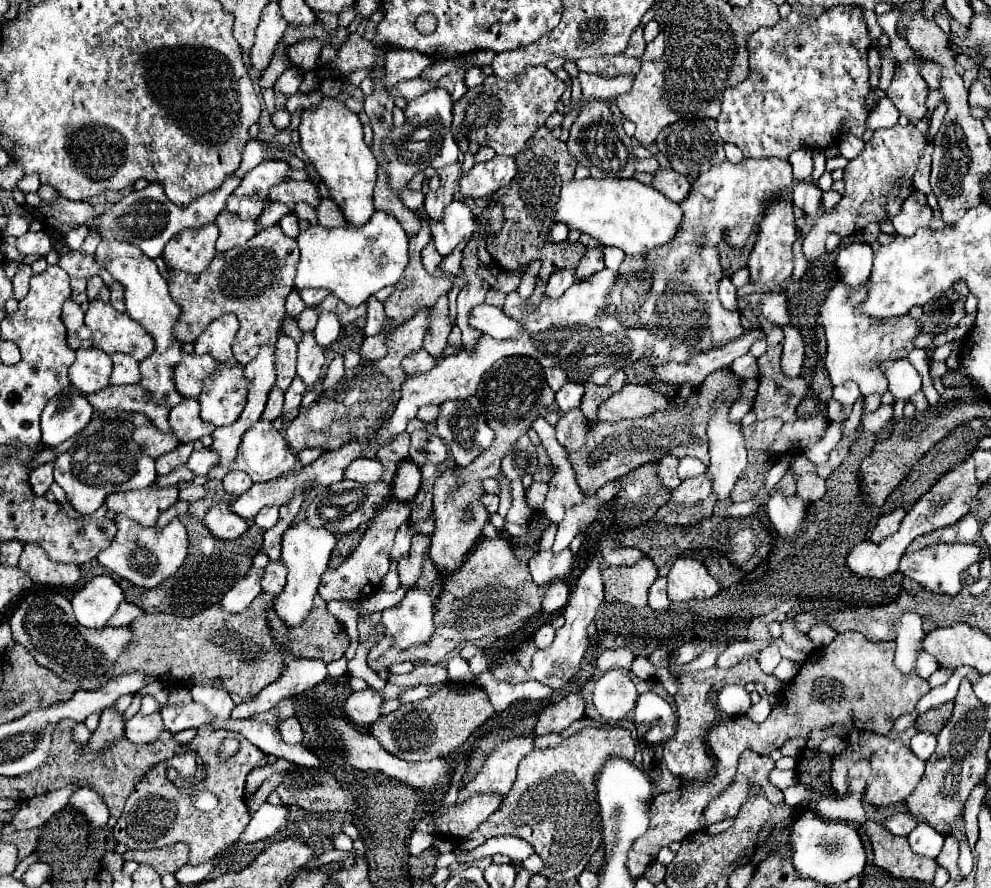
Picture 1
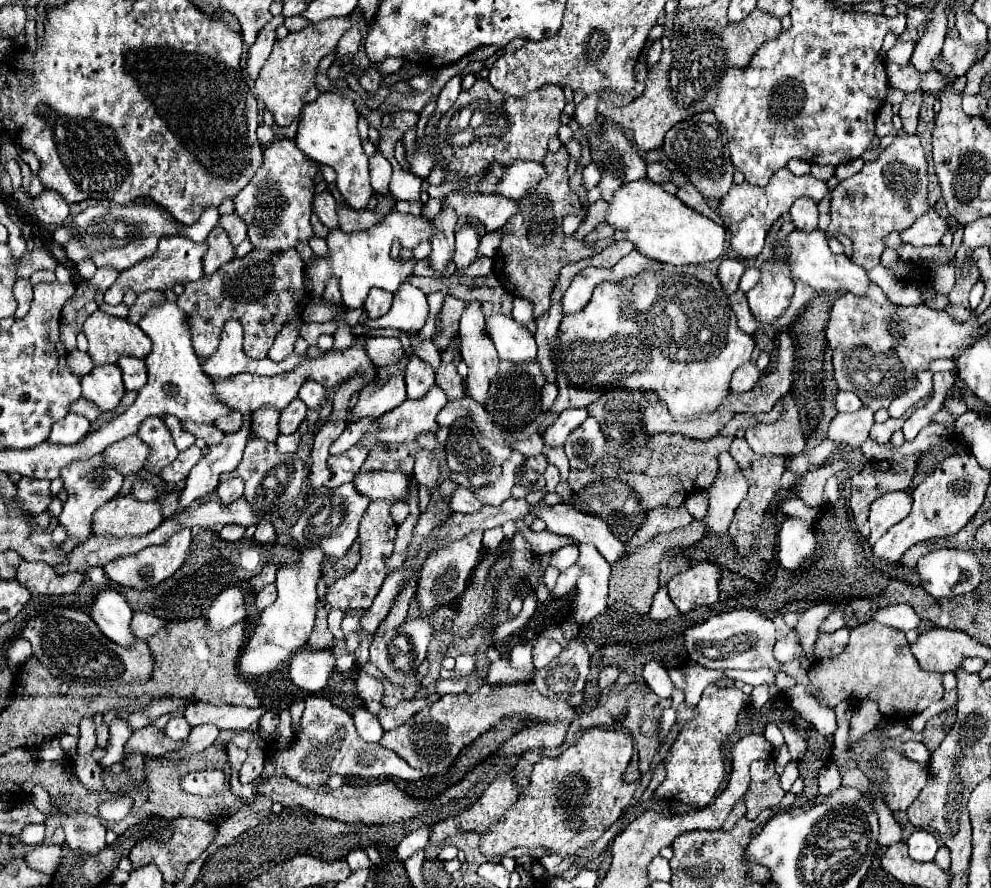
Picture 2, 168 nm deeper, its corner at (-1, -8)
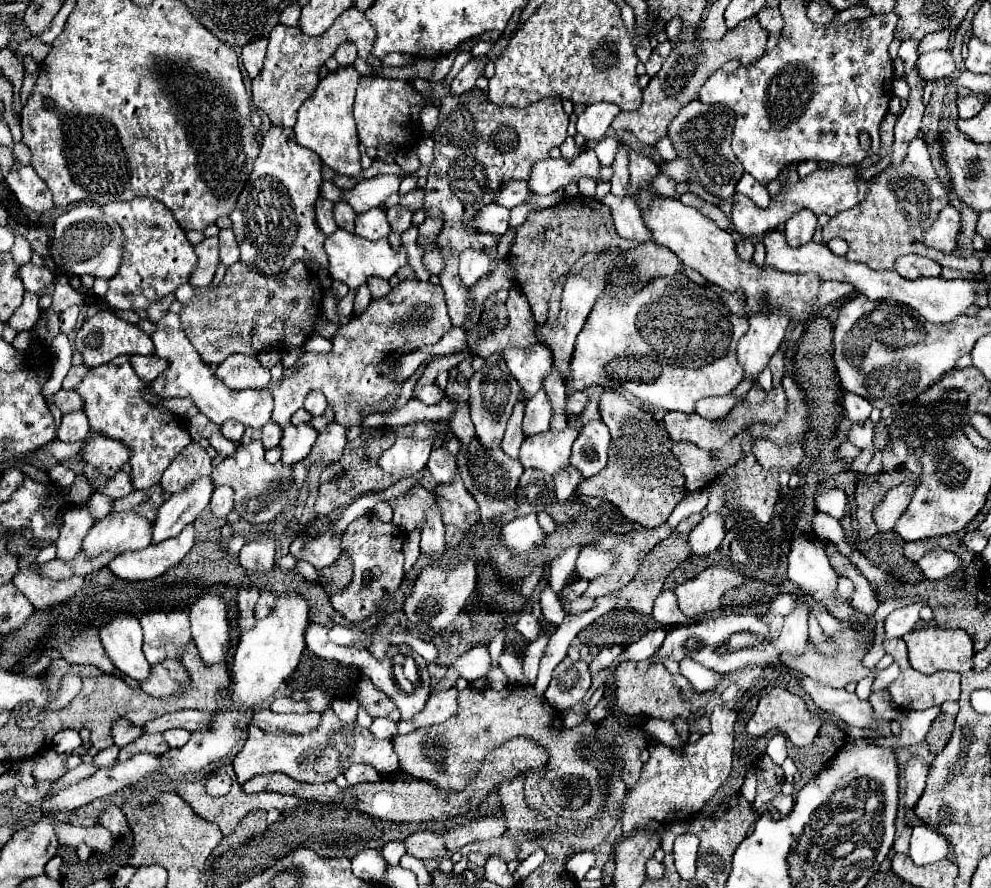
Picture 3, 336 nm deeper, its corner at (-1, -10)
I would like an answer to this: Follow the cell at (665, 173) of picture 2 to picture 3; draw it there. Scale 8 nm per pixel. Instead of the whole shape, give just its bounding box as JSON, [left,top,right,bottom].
[661,157,691,183]

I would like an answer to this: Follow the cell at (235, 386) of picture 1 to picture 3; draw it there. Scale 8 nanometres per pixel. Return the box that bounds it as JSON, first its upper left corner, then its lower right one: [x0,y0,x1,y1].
[221,421,245,441]

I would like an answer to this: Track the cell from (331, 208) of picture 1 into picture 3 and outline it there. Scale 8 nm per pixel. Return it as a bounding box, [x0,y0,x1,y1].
[355,207,391,241]

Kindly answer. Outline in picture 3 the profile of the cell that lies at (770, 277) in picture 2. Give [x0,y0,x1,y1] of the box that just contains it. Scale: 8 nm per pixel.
[737,313,789,383]

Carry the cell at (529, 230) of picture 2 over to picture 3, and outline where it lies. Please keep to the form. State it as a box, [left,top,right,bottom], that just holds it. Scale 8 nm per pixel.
[509,197,637,323]

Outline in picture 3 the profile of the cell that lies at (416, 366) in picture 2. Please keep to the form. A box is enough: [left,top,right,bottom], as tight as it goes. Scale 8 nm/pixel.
[415,385,445,405]

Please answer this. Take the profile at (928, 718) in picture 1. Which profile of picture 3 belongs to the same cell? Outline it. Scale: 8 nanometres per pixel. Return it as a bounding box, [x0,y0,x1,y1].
[927,713,955,755]

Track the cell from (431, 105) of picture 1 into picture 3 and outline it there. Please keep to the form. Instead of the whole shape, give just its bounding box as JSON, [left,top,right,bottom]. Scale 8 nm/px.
[451,57,487,95]

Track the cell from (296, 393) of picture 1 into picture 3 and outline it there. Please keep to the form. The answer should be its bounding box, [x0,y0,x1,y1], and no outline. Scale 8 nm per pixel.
[281,423,317,465]

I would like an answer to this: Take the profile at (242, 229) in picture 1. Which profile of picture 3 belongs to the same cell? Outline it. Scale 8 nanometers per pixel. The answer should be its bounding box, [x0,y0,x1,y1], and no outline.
[189,237,219,287]

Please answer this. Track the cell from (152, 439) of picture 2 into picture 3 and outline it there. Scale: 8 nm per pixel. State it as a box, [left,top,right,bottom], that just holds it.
[75,355,191,489]

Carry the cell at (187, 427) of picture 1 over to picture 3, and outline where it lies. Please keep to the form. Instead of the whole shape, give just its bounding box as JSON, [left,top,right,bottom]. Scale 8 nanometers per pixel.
[209,431,239,457]

